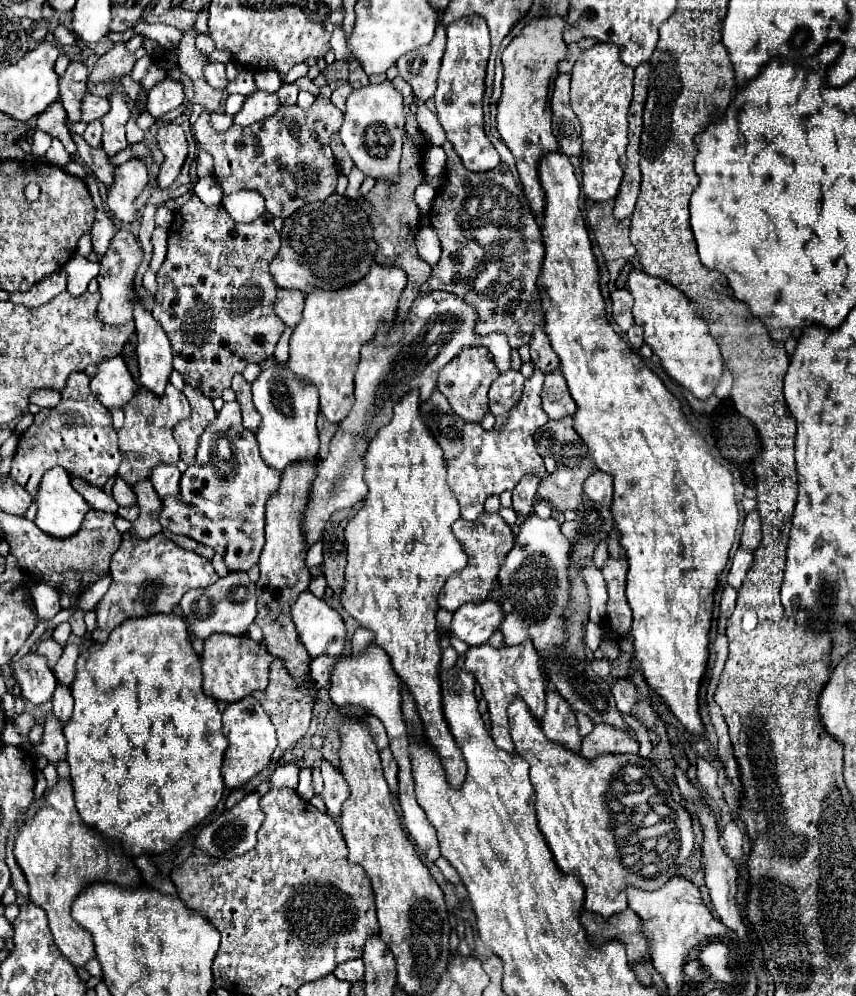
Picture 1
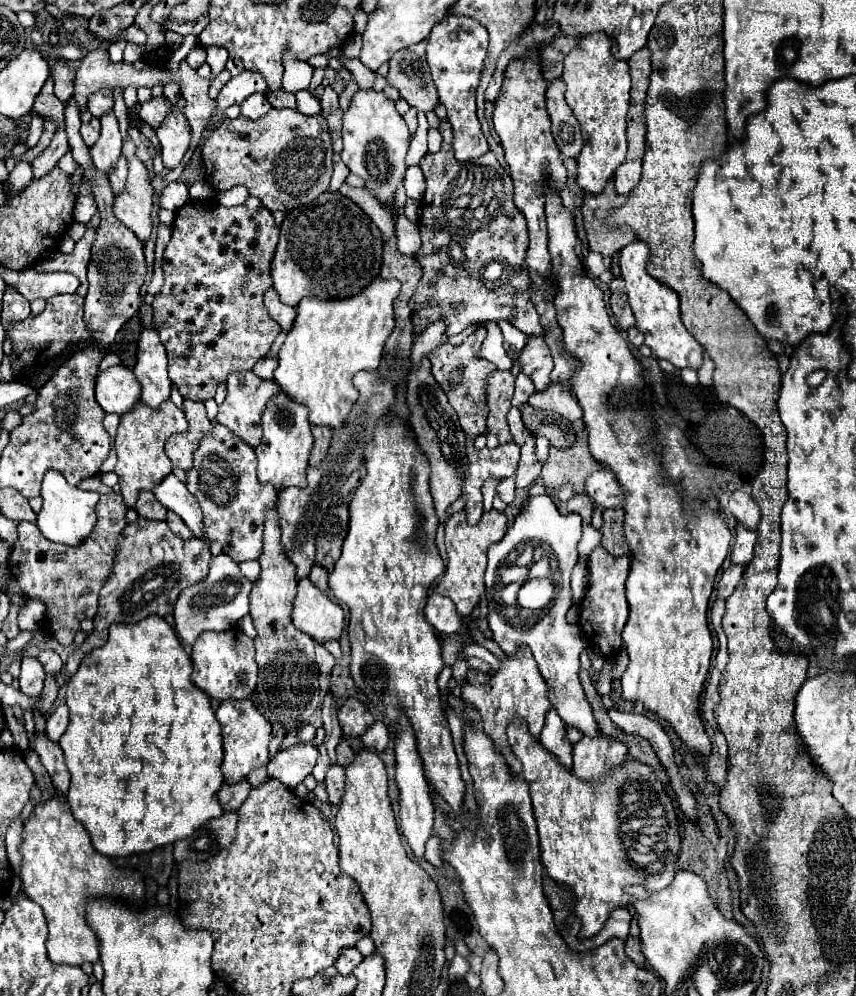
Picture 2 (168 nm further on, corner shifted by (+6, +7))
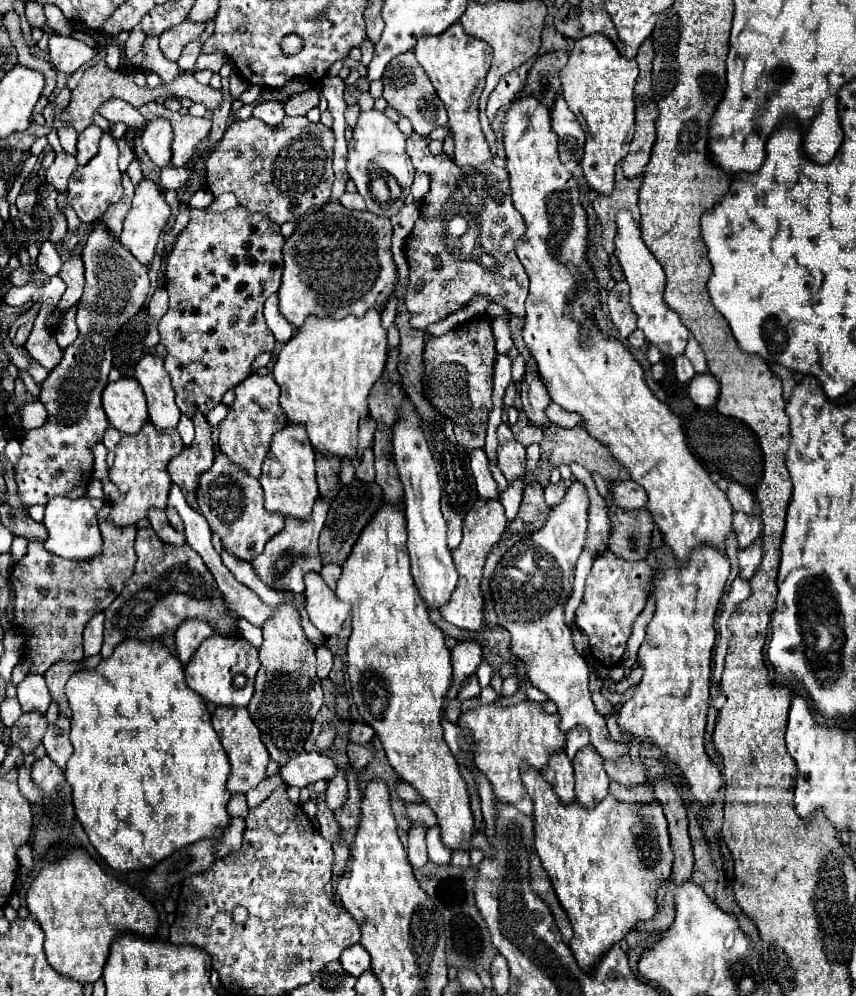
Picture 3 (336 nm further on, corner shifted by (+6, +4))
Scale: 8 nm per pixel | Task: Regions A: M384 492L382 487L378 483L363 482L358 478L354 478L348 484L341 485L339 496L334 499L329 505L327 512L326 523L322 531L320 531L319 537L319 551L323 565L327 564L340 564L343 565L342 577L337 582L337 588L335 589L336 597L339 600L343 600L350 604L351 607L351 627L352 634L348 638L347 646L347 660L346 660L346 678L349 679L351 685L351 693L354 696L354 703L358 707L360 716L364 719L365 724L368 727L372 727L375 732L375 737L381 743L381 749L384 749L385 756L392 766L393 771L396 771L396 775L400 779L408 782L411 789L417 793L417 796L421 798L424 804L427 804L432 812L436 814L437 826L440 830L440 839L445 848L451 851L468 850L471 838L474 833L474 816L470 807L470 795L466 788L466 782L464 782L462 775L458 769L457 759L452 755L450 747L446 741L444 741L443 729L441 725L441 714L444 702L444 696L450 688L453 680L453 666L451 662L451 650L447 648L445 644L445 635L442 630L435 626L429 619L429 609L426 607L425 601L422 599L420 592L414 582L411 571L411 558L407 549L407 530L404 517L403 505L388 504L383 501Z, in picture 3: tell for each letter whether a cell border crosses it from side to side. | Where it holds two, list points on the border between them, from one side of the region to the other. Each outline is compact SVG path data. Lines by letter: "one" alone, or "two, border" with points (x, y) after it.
A: two, border (384, 502), (359, 533), (351, 548), (350, 555), (343, 564)

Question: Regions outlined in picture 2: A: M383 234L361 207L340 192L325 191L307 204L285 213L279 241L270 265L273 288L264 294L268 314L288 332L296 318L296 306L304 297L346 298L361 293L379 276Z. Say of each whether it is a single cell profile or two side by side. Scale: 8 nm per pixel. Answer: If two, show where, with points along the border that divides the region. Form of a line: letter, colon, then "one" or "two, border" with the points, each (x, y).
A: two, border (274, 288), (277, 295), (285, 303), (295, 307)

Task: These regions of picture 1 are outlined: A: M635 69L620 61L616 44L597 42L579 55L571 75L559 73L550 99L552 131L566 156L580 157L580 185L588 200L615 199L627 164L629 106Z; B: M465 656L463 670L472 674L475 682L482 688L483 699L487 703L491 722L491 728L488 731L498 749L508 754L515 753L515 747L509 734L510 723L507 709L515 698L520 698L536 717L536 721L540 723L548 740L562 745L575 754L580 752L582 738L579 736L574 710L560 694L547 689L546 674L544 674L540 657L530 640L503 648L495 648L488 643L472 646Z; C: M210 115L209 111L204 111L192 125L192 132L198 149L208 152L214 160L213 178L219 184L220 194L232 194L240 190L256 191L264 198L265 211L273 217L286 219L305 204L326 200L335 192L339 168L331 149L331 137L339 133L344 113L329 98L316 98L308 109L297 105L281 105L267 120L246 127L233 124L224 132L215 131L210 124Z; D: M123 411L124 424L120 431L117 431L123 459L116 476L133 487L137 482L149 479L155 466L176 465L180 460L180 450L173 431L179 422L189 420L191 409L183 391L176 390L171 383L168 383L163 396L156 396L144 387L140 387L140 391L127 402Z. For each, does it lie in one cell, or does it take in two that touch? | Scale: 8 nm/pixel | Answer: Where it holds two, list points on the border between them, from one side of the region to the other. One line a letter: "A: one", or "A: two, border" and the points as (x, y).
A: two, border (571, 75), (568, 98), (571, 110), (580, 124), (582, 144), (579, 156)
B: two, border (548, 690), (544, 698), (545, 712), (540, 719), (540, 723)
C: one
D: one

